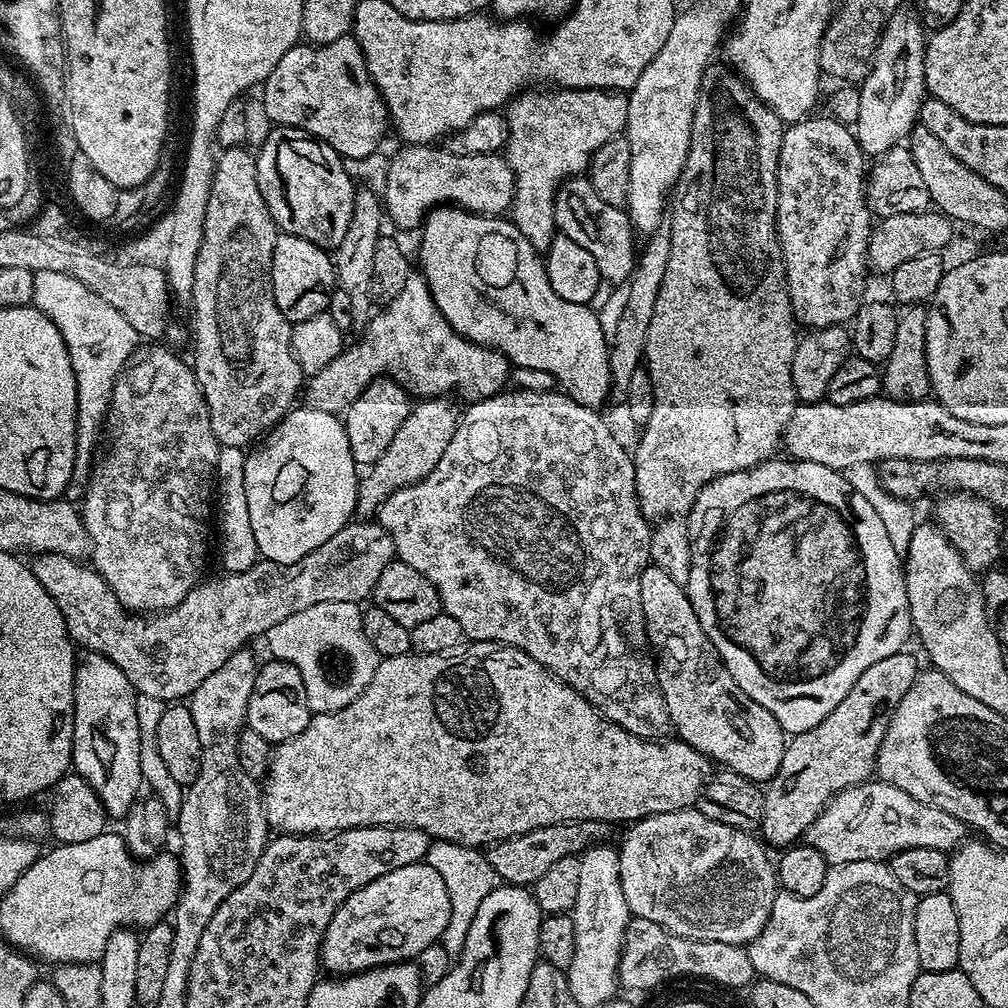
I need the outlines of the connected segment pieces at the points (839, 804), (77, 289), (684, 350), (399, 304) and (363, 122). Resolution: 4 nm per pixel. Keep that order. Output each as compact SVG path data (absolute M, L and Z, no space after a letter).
M873 778L839 792L804 831L802 840L818 850L829 865L834 865L863 860L888 862L902 850L914 846L930 846L951 853L965 843L964 832L966 825L954 818L954 814L926 806L918 802L918 798L910 798L906 790L898 790L898 786Z
M42 270L33 273L34 294L32 295L33 307L46 314L58 327L66 342L67 353L70 354L70 362L75 376L75 389L78 392L79 408L76 412L76 467L72 471L71 480L65 490L65 499L78 502L83 499L85 490L88 488L88 480L91 476L92 463L94 460L94 444L96 434L102 428L107 417L108 408L112 402L113 386L120 375L121 369L126 365L129 357L136 351L140 337L134 326L114 309L110 302L103 301L102 297L83 286L82 282L68 274L61 274L52 270Z
M709 63L708 69L704 72L704 77L700 83L700 93L698 94L698 102L696 103L696 113L694 114L694 122L692 123L692 133L690 134L690 150L686 154L686 166L680 175L680 182L674 189L674 204L676 200L676 209L671 209L670 220L670 262L666 262L666 274L662 278L662 290L658 290L658 302L654 302L654 318L650 318L650 334L646 334L646 346L644 347L643 363L650 374L650 382L654 390L654 414L650 414L650 422L643 425L640 436L640 445L634 448L634 463L636 466L636 493L638 494L638 502L642 514L649 522L659 522L669 518L684 518L692 511L694 502L698 498L698 494L702 490L702 486L706 486L714 478L725 476L726 474L734 474L741 472L747 468L758 466L763 460L771 460L777 455L778 449L781 447L784 431L790 422L790 418L794 414L797 406L796 391L794 390L794 382L792 381L792 363L794 362L794 350L798 343L798 321L792 315L792 300L788 296L788 283L784 281L784 259L782 258L782 250L780 249L780 239L776 233L776 207L778 206L778 162L780 161L780 151L782 150L782 138L786 127L785 121L781 120L778 114L774 114L767 108L765 104L756 95L753 94L751 86L741 78L731 67L725 66L723 63Z
M410 274L402 290L363 325L361 332L364 333L357 344L349 343L330 366L322 366L322 370L307 377L306 396L308 392L307 403L311 407L343 413L372 380L383 376L395 380L416 398L455 394L464 402L490 398L505 391L509 383L510 365L506 357L458 335L450 322L442 318L423 275Z
M351 34L334 38L334 42L319 47L307 42L297 42L293 48L286 50L286 54L282 54L278 66L270 70L263 82L262 91L266 114L273 125L308 132L316 139L323 140L348 162L366 159L379 146L384 131L389 131L390 128L388 107L384 105L376 83L370 78L362 46L358 46L356 37Z

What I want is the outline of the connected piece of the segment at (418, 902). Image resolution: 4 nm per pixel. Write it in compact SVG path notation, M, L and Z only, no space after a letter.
M421 862L402 866L402 870L390 870L390 874L374 878L374 882L350 894L350 898L340 904L334 918L330 918L330 926L326 926L324 945L320 948L323 967L329 968L332 971L329 973L332 974L351 974L381 968L387 964L415 961L422 950L441 939L450 920L450 912L450 897L446 885L433 866Z

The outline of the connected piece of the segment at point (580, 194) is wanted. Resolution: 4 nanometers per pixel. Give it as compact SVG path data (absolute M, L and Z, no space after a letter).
M583 175L571 177L560 185L554 202L554 218L559 235L574 238L578 246L583 246L594 257L601 281L608 283L609 280L609 285L615 286L632 277L636 268L638 244L636 246L637 237L627 211L610 206L610 202L602 202L592 183Z

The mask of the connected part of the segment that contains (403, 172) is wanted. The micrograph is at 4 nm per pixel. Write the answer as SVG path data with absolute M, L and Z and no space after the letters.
M410 144L401 147L401 152L388 164L388 173L384 176L382 204L389 221L393 220L400 228L421 227L425 216L434 208L455 206L465 208L482 216L504 216L512 207L516 175L510 170L503 155L487 152L486 154L454 154L447 147L431 144Z

